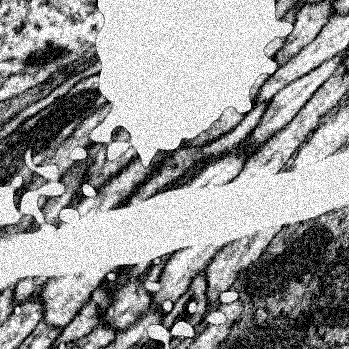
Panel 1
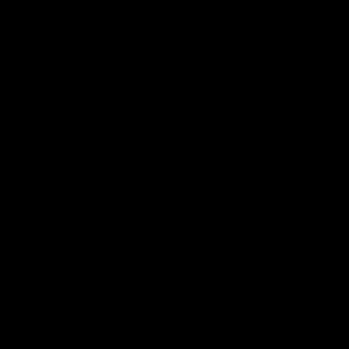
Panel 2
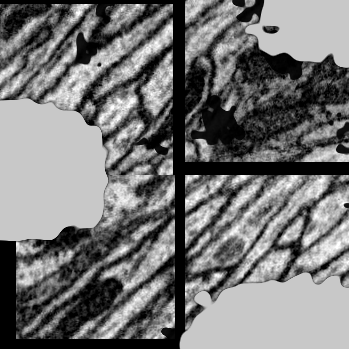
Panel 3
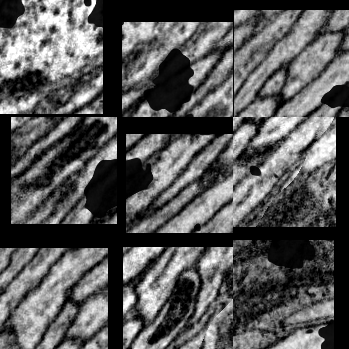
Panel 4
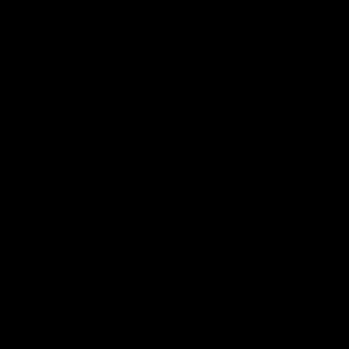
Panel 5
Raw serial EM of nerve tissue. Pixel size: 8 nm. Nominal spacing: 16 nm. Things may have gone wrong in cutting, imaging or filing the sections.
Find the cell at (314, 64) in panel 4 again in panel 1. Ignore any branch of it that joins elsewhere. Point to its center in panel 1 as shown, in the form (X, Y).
(311, 19)

